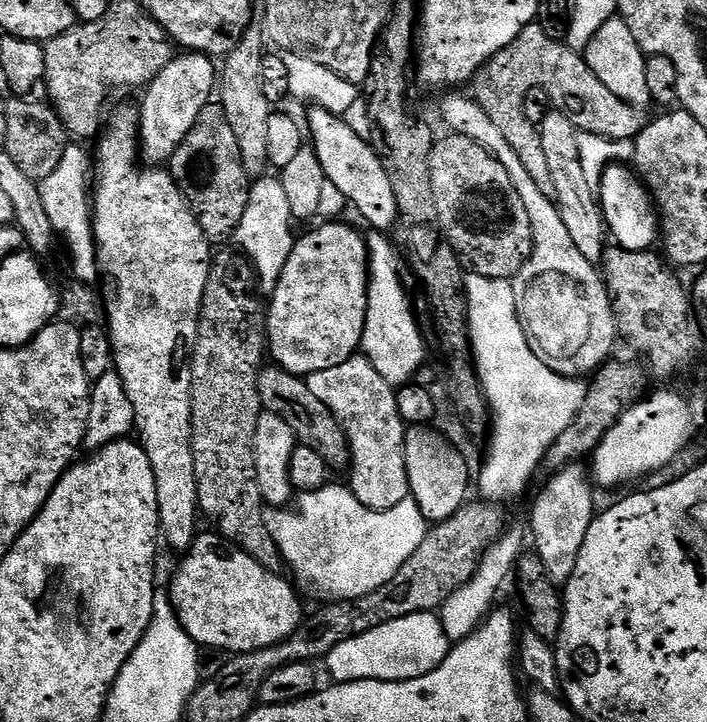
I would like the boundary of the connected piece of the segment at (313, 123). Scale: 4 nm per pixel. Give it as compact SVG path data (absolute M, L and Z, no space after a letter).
M311 105L308 109L308 124L306 120L306 128L310 137L311 145L317 154L327 181L331 182L339 190L342 191L347 201L360 212L361 216L370 224L368 225L375 231L389 231L394 222L399 219L399 211L397 208L397 198L394 196L393 183L390 181L389 172L386 171L384 163L377 155L376 149L364 137L364 139L348 124L348 120L341 116L332 115L324 108Z

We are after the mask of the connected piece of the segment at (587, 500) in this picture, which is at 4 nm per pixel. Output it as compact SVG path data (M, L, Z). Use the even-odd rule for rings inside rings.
M579 463L569 464L551 473L544 489L536 496L532 506L532 532L536 535L535 551L542 558L548 577L557 586L570 582L574 566L578 566L578 553L586 542L586 530L590 530L592 517L597 515L596 500L592 497L593 481L587 467Z

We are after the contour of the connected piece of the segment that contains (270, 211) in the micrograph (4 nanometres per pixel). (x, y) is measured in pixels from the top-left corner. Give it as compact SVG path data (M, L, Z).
M263 176L255 179L248 191L246 212L239 223L234 242L249 259L256 270L257 279L261 287L266 290L275 288L282 270L285 269L286 261L290 258L296 241L292 234L293 217L286 189L279 177Z

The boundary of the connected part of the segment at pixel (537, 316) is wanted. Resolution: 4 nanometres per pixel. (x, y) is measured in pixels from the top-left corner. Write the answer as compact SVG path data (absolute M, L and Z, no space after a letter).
M460 94L445 95L448 97L440 104L440 116L448 127L447 131L457 136L477 140L489 154L498 158L498 162L506 166L510 180L514 182L514 190L522 194L522 202L526 202L526 214L530 214L532 256L522 266L520 273L511 279L516 313L522 322L522 330L528 333L530 350L534 350L536 357L546 362L546 366L550 366L550 370L558 374L577 378L587 377L595 373L611 357L608 355L611 354L612 347L618 344L615 312L612 309L611 298L608 296L601 269L586 258L582 258L582 253L574 246L570 233L566 231L566 222L562 222L560 205L553 197L542 192L538 182L534 182L534 178L530 178L529 171L526 170L526 166L522 166L518 154L514 154L510 142L506 142L506 134L502 134L502 130L498 130L498 126L494 126L494 122L490 120L490 114L486 114L486 110L482 110L480 103L471 95L456 95Z

